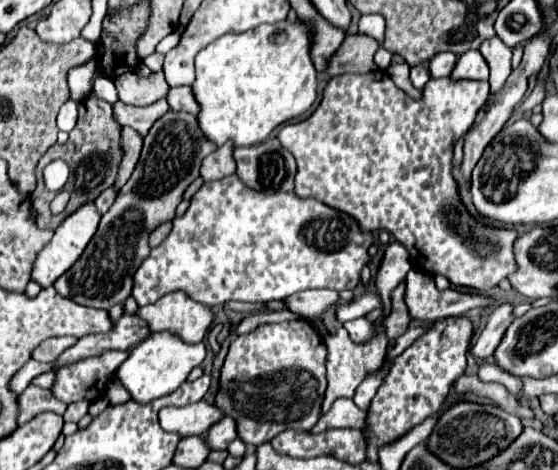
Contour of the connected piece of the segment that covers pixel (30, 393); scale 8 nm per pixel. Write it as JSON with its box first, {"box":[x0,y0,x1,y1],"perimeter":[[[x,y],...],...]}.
{"box":[17,386,67,426],"perimeter":[[[29,386],[25,392],[17,398],[19,405],[18,425],[21,426],[35,417],[35,412],[45,412],[45,410],[53,410],[57,414],[63,414],[67,410],[65,402],[55,400],[55,396],[45,390],[45,388],[35,388]]]}

